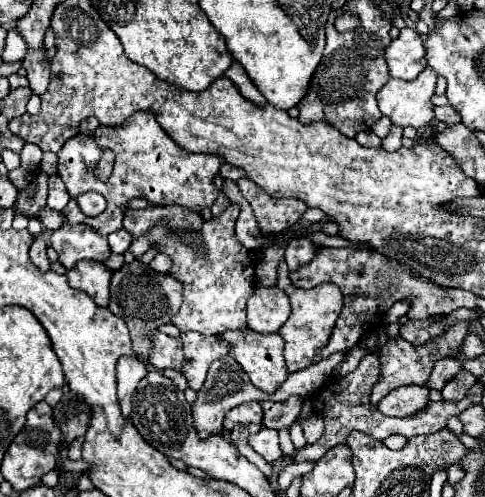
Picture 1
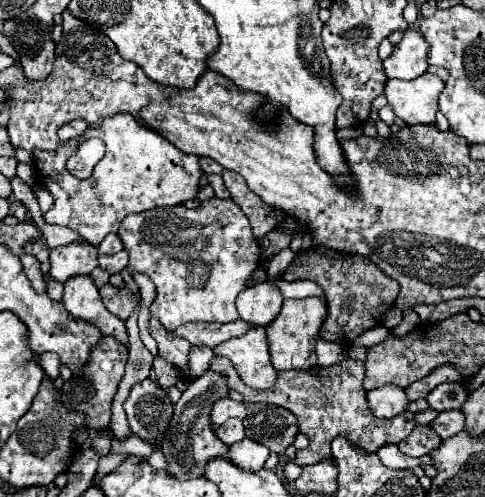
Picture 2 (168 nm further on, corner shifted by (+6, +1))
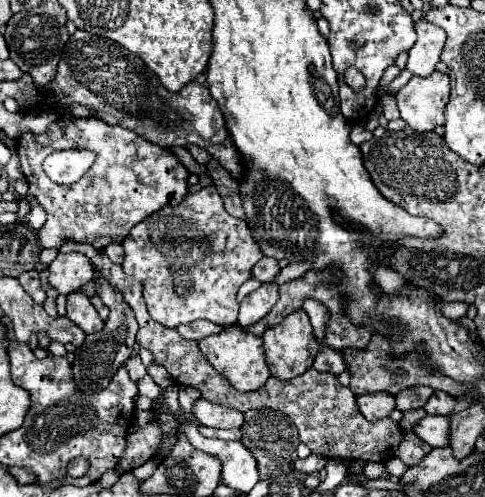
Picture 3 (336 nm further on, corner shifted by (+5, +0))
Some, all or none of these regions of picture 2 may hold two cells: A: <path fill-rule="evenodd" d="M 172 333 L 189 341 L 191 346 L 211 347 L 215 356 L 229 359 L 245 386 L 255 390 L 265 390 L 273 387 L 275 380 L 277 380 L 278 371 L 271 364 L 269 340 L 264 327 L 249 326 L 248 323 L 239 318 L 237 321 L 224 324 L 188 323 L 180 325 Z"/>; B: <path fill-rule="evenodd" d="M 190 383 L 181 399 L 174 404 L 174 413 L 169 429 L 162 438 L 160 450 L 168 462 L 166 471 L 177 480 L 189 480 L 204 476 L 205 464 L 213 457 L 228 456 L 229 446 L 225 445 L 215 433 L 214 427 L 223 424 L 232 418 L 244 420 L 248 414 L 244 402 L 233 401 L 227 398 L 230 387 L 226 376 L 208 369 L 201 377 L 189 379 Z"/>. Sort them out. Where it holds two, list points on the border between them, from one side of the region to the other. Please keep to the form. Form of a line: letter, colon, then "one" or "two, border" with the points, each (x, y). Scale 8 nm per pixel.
A: two, border (250, 326), (239, 336), (228, 338), (212, 348)
B: two, border (226, 398), (220, 398), (210, 410), (209, 417), (213, 427)

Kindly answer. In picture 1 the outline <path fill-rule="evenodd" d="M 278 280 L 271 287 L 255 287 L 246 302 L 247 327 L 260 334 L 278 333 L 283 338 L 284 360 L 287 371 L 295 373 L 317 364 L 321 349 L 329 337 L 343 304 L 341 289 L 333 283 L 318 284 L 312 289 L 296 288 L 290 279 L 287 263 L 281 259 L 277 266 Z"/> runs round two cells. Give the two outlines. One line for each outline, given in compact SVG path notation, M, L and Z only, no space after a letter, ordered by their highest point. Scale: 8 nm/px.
M281 259L277 266L278 280L276 286L288 295L290 300L290 316L281 326L278 334L283 338L284 360L287 371L295 373L299 370L317 364L321 360L321 349L327 346L329 337L343 304L341 289L333 283L318 284L312 289L296 288L290 279L290 270L287 263Z
M276 285L255 287L246 302L247 327L260 334L278 333L289 316L288 295Z

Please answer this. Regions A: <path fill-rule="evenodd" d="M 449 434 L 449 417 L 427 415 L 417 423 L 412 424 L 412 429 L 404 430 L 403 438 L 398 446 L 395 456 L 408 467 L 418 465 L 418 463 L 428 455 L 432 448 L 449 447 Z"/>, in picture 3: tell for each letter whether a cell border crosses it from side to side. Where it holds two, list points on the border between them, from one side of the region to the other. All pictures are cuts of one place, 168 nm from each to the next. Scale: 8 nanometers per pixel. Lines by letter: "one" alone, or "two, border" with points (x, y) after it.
A: two, border (411, 429), (421, 438), (432, 447)

